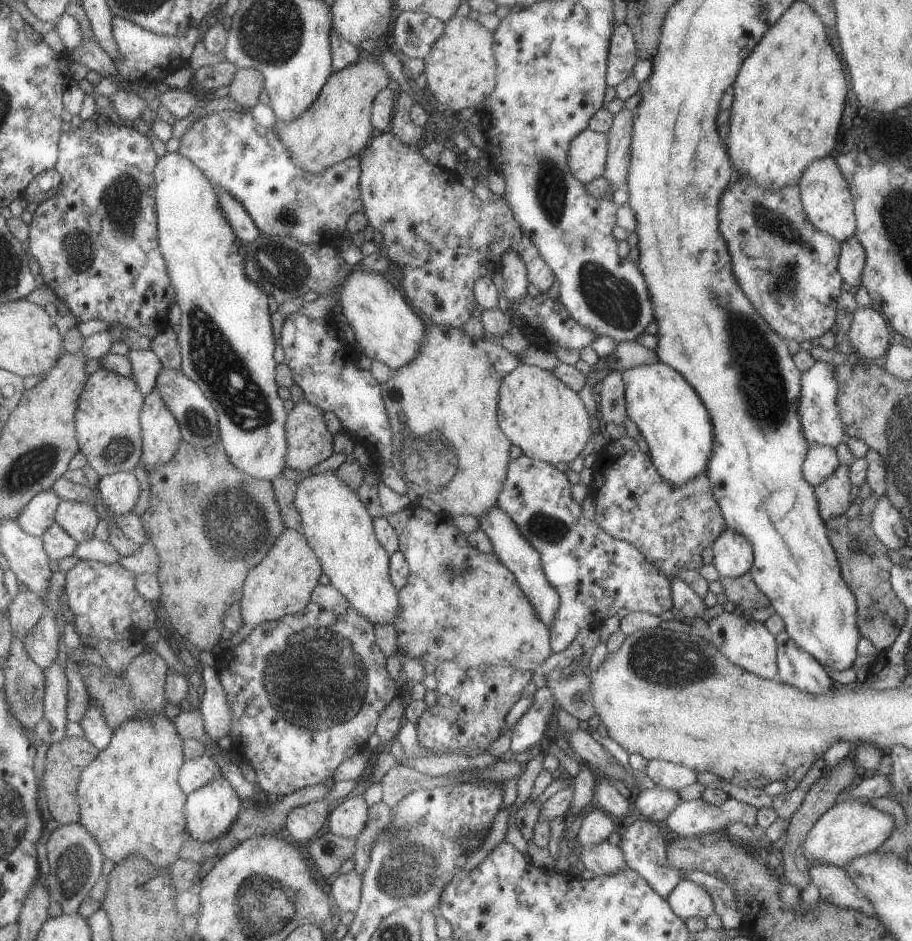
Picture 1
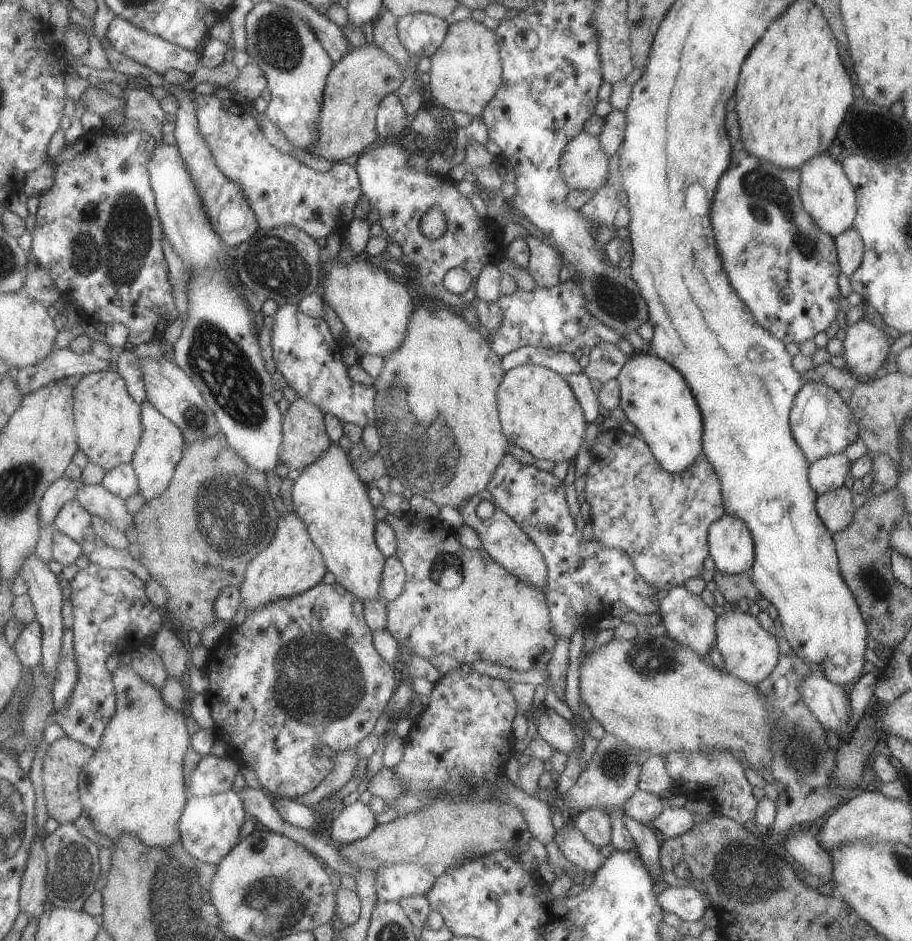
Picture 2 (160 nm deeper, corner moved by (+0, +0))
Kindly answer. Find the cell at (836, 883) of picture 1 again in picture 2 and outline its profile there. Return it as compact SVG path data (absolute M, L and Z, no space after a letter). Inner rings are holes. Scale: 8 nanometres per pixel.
M807 825L791 829L791 832L785 836L783 846L789 856L797 864L801 864L810 875L821 876L824 883L829 883L831 888L834 888L830 882L832 866L829 854L819 846L818 840L813 837Z

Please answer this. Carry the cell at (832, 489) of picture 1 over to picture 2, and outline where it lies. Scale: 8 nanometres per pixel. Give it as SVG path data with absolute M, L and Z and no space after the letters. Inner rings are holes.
M844 486L824 495L816 495L816 513L830 533L845 530L851 524L854 507L852 493Z

